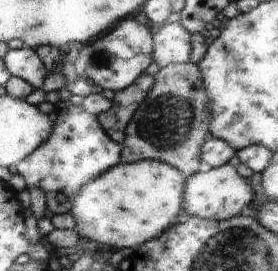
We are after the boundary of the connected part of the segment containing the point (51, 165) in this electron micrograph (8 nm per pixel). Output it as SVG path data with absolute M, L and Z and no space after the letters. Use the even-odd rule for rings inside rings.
M63 106L58 107L52 117L54 126L49 139L17 163L17 171L25 178L27 186L43 189L47 208L53 213L69 213L73 198L91 178L122 162L122 145L115 143L103 131L99 117L87 110L71 112ZM59 195L63 195L65 199L58 199Z

